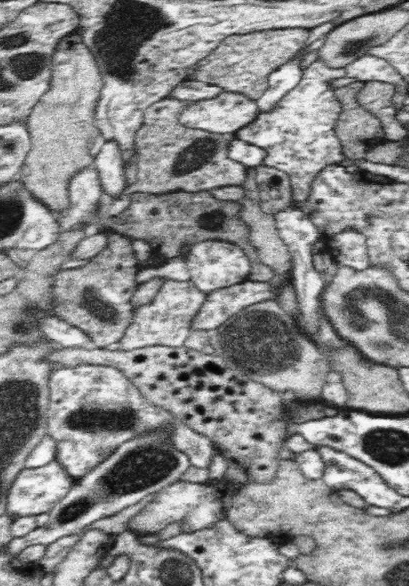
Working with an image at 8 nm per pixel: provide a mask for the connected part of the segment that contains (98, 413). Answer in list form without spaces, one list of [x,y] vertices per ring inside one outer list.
[[[61,366],[51,372],[49,378],[51,408],[49,408],[49,438],[55,440],[57,462],[73,478],[87,476],[97,464],[107,460],[125,440],[147,434],[151,430],[163,430],[169,436],[173,448],[179,448],[189,456],[191,466],[209,468],[219,448],[215,442],[193,428],[185,426],[171,412],[151,404],[141,390],[117,368],[109,366]]]

